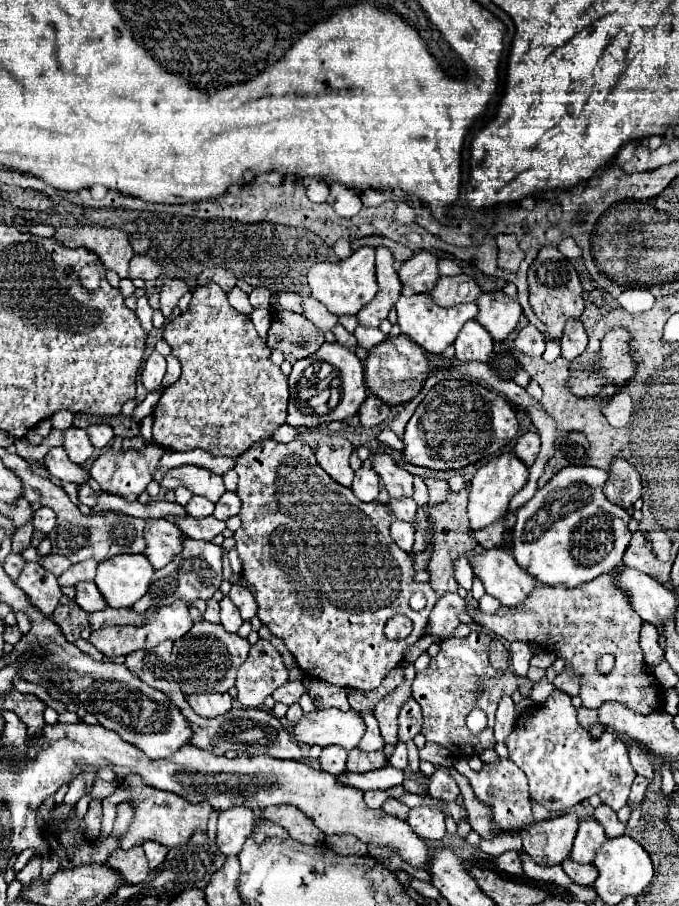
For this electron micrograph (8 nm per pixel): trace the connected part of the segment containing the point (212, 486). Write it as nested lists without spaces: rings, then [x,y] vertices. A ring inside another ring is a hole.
[[[185,465],[169,471],[161,479],[163,489],[177,489],[177,487],[187,487],[195,495],[203,495],[209,501],[217,503],[219,497],[225,493],[225,483],[223,477],[213,473],[211,469],[197,467],[197,465]]]

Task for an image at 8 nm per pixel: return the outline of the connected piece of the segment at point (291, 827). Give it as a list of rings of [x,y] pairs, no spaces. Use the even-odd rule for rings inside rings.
[[[293,805],[265,807],[261,809],[261,815],[285,827],[295,841],[301,841],[305,845],[319,845],[325,841],[325,835],[317,829],[317,825],[313,825],[313,821],[309,821],[309,817]]]

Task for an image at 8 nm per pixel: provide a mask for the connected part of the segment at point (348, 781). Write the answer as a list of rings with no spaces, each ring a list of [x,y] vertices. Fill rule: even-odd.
[[[393,765],[369,771],[369,773],[347,773],[347,777],[339,777],[339,783],[357,787],[361,791],[369,789],[389,789],[393,785],[401,785],[405,781],[405,773],[401,769],[393,769]]]

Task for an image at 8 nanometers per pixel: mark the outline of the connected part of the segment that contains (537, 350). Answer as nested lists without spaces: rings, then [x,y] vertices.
[[[529,323],[527,327],[523,327],[519,331],[519,335],[515,339],[515,347],[529,357],[541,357],[545,351],[545,337],[543,337],[543,333],[539,333],[535,329],[535,325]]]

